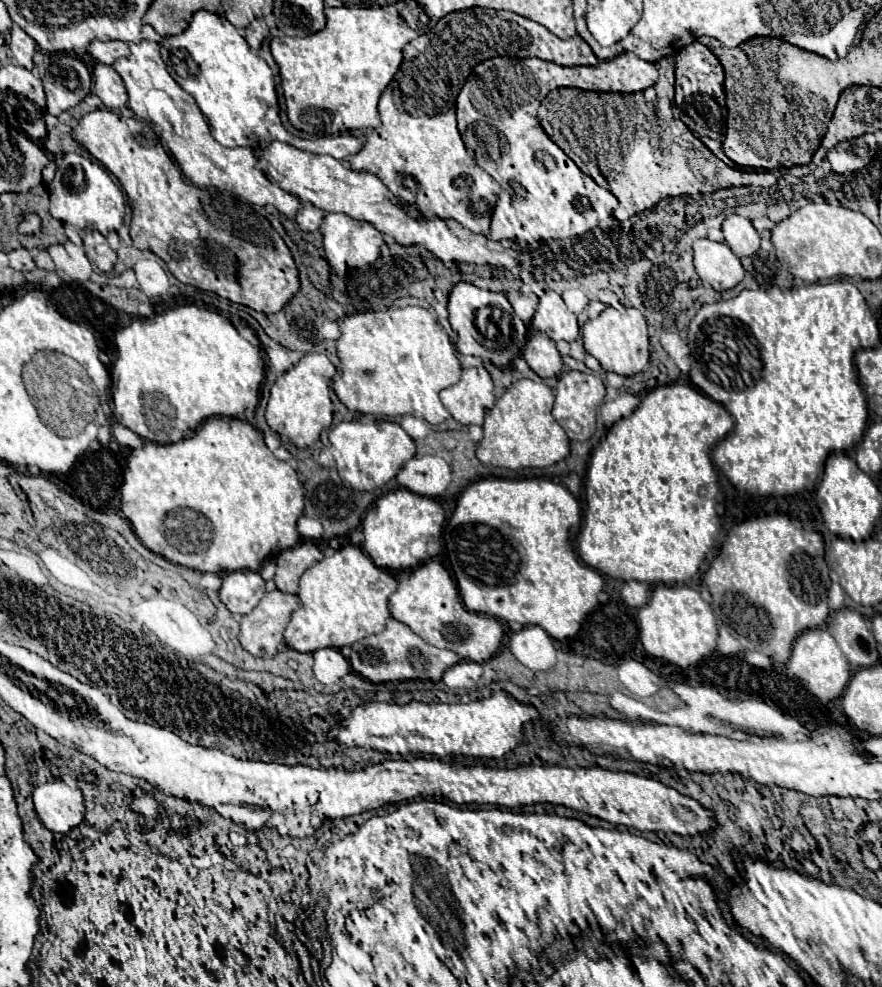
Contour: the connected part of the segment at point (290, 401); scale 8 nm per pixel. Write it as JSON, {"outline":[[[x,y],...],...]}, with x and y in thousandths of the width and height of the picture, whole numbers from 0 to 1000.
{"outline":[[[347,359],[336,371],[315,381],[306,395],[306,405],[302,413],[304,432],[327,442],[338,454],[354,452],[363,438],[376,430],[376,405],[374,405],[374,385],[381,379],[379,369],[367,359]]]}

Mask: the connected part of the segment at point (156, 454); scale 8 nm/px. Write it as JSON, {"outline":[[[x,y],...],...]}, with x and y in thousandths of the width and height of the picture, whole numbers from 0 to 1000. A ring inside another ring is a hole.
{"outline":[[[236,424],[218,444],[200,450],[170,448],[150,456],[138,490],[138,519],[161,551],[193,569],[243,582],[295,578],[302,565],[340,551],[336,527],[345,521],[345,494],[338,478],[304,456],[286,430]]]}

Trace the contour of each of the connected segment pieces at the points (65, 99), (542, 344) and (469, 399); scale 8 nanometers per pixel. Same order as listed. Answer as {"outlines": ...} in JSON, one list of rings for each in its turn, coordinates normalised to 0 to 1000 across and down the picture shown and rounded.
{"outlines":[[[[52,53],[45,57],[48,61],[43,63],[43,73],[45,73],[45,81],[50,85],[50,93],[52,93],[52,103],[54,103],[54,113],[66,118],[68,113],[86,107],[91,101],[95,101],[98,95],[102,95],[104,89],[104,77],[102,71],[98,69],[98,65],[88,59],[88,57],[77,57],[75,53]]],[[[617,338],[601,340],[596,353],[592,355],[594,365],[612,383],[633,381],[637,375],[637,361],[628,349],[628,344],[617,342]]],[[[526,373],[522,387],[515,389],[515,391],[510,391],[510,393],[506,393],[506,395],[501,395],[499,397],[499,405],[508,413],[508,417],[512,419],[512,424],[519,426],[522,430],[528,430],[528,432],[533,432],[533,430],[546,432],[551,417],[562,407],[558,383],[556,383],[556,379],[549,373]]]]}

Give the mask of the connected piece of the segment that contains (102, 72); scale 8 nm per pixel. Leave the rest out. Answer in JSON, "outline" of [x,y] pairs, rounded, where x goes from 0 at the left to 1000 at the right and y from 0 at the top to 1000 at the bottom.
{"outline":[[[109,65],[107,69],[107,85],[109,85],[109,95],[118,103],[120,109],[141,109],[145,103],[145,95],[141,89],[141,83],[136,75],[122,67],[122,65]]]}

